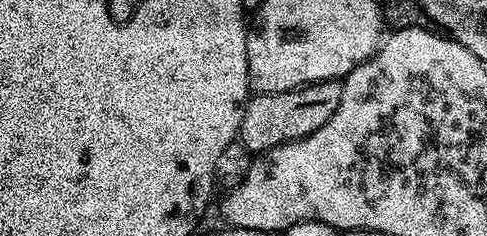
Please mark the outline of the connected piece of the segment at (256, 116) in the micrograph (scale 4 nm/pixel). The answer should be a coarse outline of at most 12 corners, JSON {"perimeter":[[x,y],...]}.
{"perimeter":[[339,81],[253,93],[239,145],[264,154],[318,132]]}

